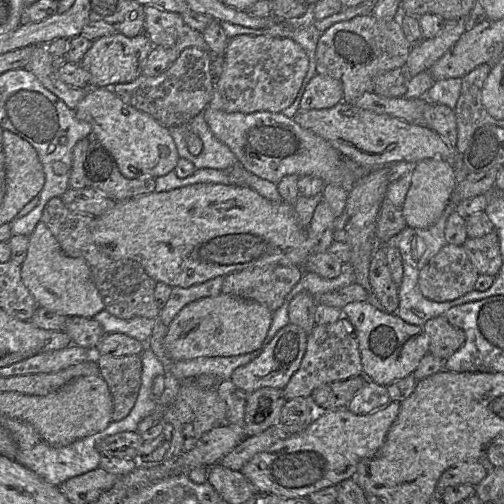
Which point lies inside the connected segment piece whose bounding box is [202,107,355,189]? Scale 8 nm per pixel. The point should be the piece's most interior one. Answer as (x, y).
(270, 145)

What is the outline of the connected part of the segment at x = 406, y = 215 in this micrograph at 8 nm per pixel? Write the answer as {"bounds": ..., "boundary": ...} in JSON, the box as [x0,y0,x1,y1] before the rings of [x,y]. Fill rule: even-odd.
{"bounds":[402,159,456,229],"boundary":[[[424,159],[418,162],[413,171],[411,185],[402,206],[402,214],[407,226],[425,229],[434,224],[449,204],[456,184],[455,170],[451,161]]]}

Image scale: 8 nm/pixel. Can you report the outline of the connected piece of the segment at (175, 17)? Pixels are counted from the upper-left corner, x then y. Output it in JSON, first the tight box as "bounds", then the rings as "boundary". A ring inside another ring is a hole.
{"bounds":[144,5,214,58],"boundary":[[[145,5],[144,33],[154,46],[171,48],[181,53],[188,47],[207,51],[214,58],[202,32],[192,29],[176,12],[168,12],[156,6]]]}

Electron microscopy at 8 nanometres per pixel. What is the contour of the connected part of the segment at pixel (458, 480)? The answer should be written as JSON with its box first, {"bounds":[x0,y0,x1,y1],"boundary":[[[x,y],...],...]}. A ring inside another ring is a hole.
{"bounds":[436,460,488,496],"boundary":[[[481,460],[458,463],[443,472],[436,486],[436,495],[441,496],[447,487],[458,484],[476,486],[488,474]]]}

